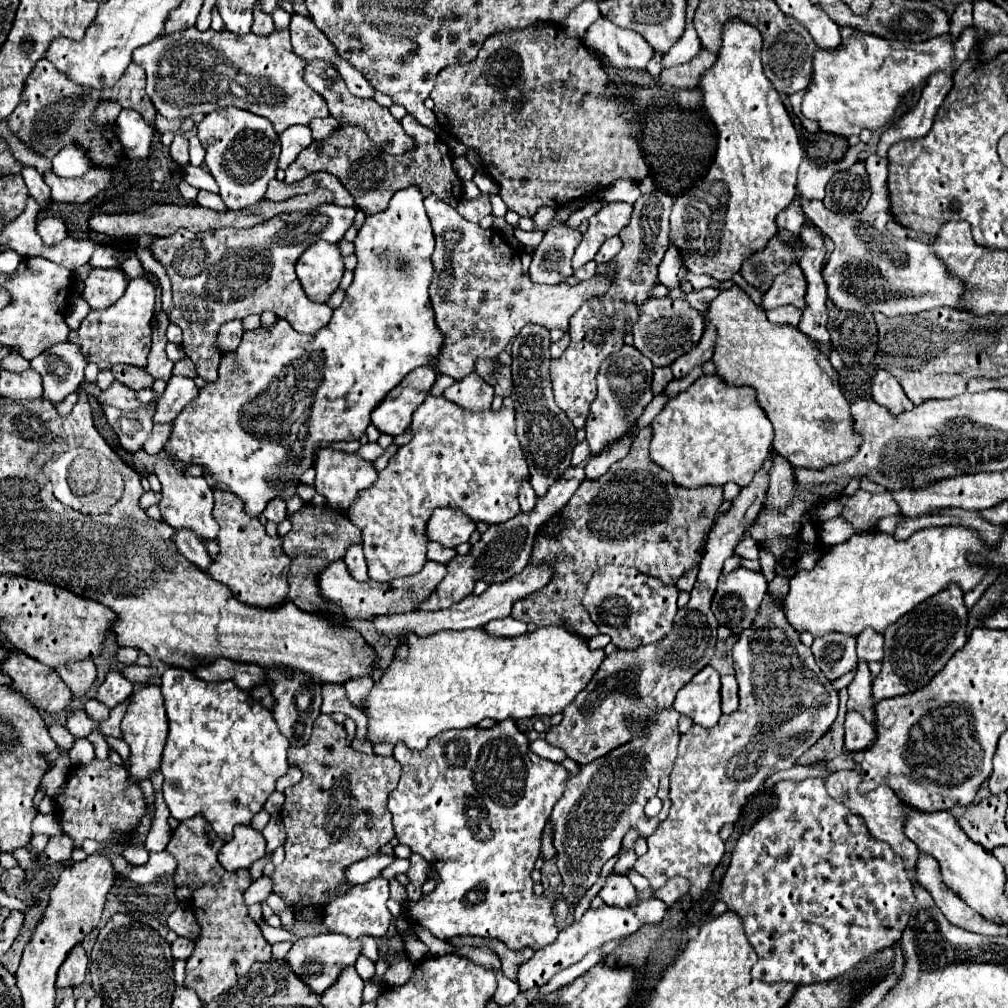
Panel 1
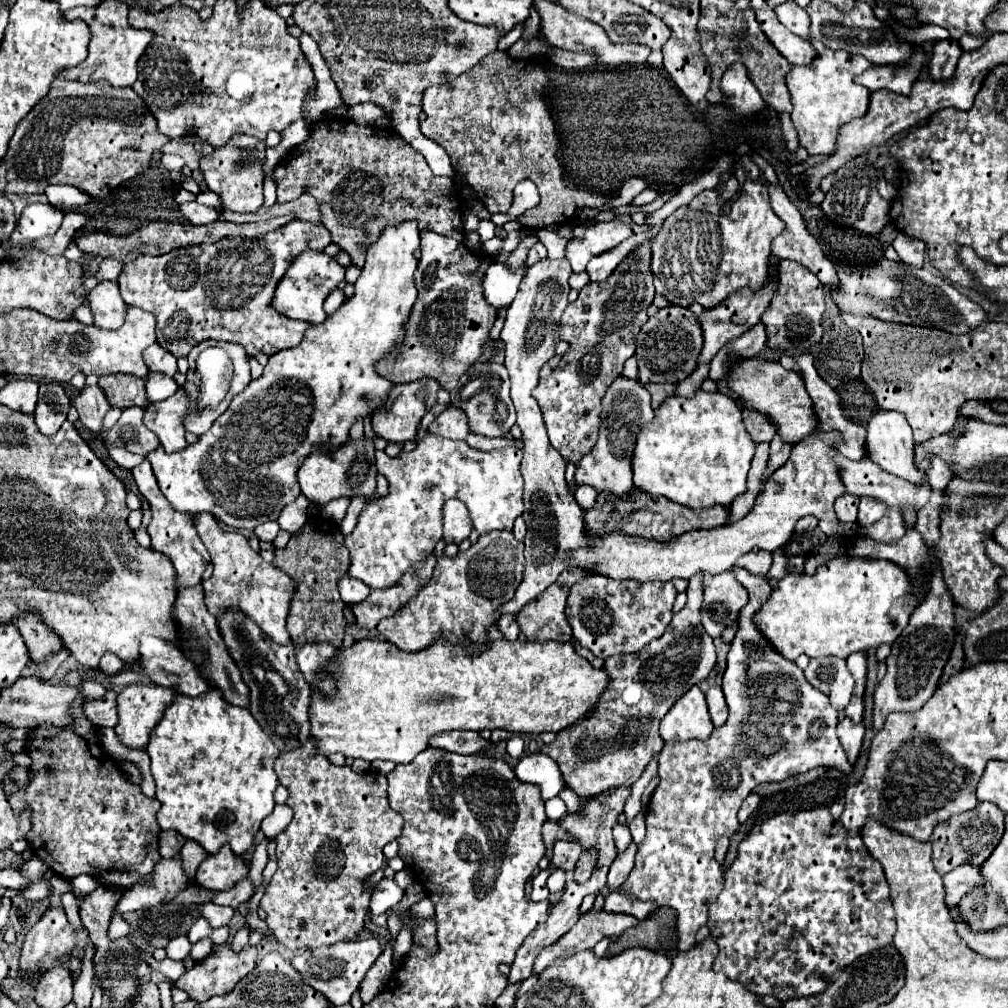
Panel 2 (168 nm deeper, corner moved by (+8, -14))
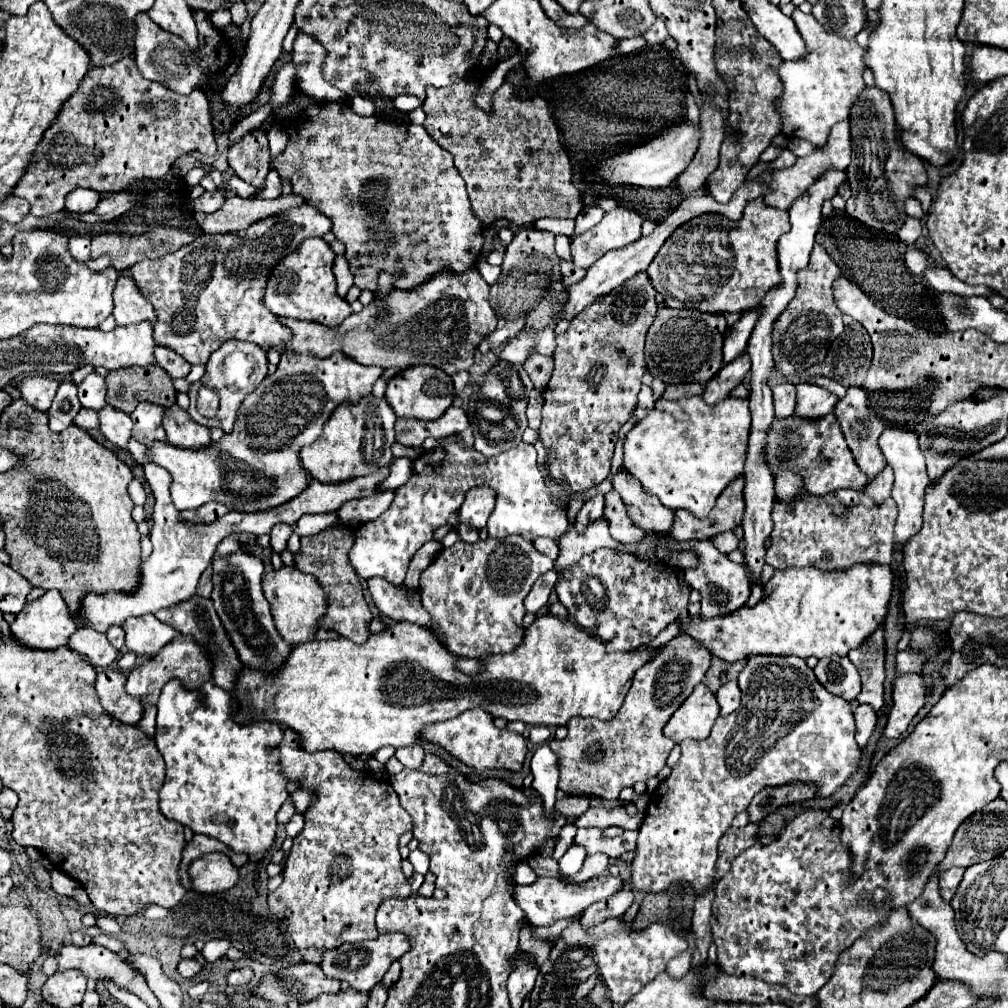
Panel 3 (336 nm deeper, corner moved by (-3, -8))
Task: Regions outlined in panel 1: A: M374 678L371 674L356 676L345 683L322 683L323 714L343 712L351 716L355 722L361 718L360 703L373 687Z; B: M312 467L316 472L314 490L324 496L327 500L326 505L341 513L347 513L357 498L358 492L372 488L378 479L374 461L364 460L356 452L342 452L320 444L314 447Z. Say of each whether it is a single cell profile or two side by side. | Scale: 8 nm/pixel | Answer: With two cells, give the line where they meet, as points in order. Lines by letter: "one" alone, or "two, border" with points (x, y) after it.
A: two, border (344, 683), (343, 687), (348, 699), (359, 709)
B: one

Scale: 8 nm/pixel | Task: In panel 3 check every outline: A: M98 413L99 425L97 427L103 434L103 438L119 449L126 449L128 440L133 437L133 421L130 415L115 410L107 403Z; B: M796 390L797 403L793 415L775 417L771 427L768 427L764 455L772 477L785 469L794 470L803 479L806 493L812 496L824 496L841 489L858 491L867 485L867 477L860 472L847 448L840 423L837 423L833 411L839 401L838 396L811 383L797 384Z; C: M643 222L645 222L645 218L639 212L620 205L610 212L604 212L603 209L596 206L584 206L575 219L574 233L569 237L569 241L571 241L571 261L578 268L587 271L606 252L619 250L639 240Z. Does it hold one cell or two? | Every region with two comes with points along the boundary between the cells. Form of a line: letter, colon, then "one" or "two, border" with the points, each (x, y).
A: one
B: two, border (832, 411), (815, 419), (801, 418), (793, 415)
C: two, border (605, 212), (596, 225), (577, 235), (571, 241)

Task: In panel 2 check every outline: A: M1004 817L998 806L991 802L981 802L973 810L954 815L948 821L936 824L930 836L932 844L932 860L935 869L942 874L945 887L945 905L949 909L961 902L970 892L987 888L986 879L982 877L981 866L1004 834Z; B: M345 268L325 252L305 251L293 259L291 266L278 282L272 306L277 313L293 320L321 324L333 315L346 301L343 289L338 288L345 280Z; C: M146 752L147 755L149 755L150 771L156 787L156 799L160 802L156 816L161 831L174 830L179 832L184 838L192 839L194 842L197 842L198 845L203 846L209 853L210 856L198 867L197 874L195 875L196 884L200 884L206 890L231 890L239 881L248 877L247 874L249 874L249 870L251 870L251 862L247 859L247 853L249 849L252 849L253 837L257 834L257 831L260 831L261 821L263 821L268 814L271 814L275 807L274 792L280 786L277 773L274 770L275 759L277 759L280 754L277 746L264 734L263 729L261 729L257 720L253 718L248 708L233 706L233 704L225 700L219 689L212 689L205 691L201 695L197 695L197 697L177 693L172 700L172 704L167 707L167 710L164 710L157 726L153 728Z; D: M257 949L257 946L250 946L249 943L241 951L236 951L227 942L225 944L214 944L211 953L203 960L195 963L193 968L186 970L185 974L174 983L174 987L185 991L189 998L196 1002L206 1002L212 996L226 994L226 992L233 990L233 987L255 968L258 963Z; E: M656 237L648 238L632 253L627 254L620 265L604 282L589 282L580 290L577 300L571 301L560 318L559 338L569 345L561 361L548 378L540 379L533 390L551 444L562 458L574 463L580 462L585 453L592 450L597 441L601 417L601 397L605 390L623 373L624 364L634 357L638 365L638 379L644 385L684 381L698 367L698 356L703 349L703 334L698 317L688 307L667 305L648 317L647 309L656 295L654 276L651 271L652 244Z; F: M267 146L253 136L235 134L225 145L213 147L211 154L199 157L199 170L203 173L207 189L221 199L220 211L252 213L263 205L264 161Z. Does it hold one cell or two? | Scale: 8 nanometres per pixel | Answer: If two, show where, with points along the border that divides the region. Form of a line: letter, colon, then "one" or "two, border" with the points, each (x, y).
A: two, border (980, 866), (962, 864), (942, 875)
B: two, border (337, 288), (323, 302), (323, 308), (327, 316)
C: two, border (210, 855), (215, 853), (224, 844), (227, 844), (235, 853), (246, 856)
D: one
E: two, border (648, 317), (635, 336), (634, 356)
F: one

